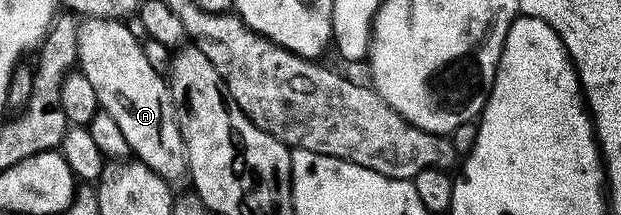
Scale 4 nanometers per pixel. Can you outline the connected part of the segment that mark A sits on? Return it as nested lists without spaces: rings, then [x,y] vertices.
[[[95,16],[78,25],[77,67],[92,82],[101,111],[116,118],[131,153],[147,164],[160,178],[175,182],[187,175],[186,147],[174,113],[174,100],[163,73],[152,70],[144,58],[142,42],[132,38],[122,20],[105,20]]]

